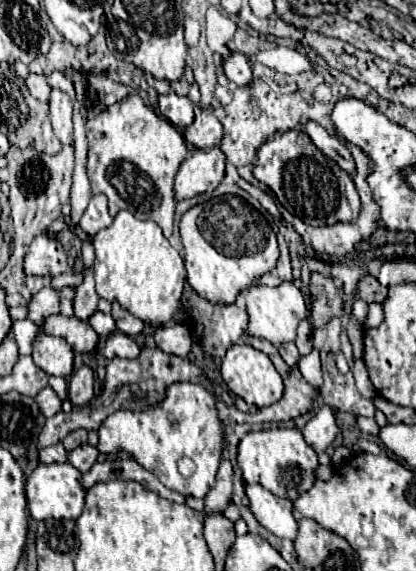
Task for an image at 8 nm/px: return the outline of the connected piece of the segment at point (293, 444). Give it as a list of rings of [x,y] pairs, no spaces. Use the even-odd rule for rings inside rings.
[[[272,428],[248,432],[238,444],[238,466],[246,484],[260,484],[274,496],[296,500],[302,492],[310,490],[316,480],[318,456],[306,444],[298,428]]]

